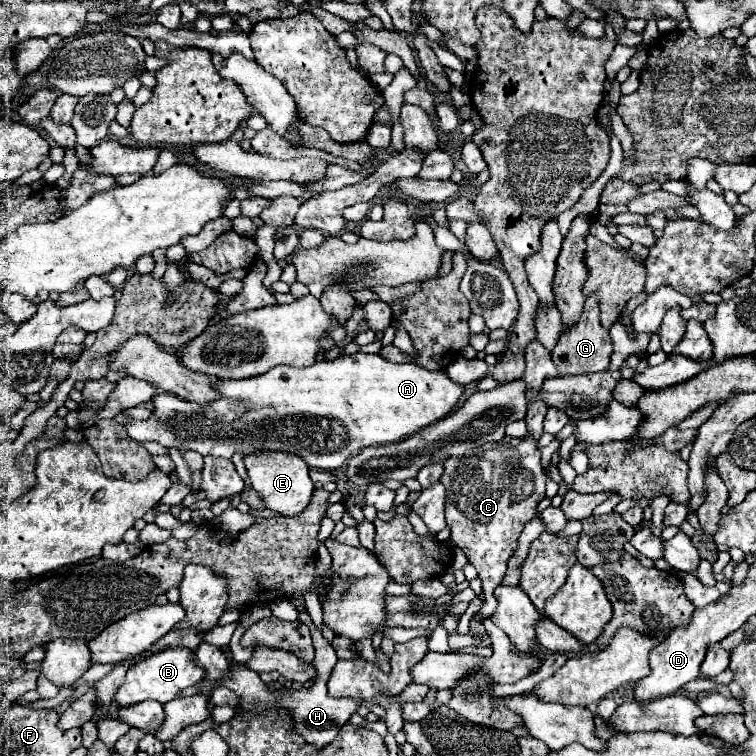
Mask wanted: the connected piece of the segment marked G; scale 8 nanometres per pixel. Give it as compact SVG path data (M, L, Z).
M589 296L585 302L585 308L581 312L581 320L577 322L575 328L571 328L569 332L563 332L559 336L557 346L551 352L551 358L561 376L571 376L571 374L589 374L589 372L607 370L611 352L613 352L613 346L611 346L609 332L605 328L601 328L601 324L599 324L597 296Z

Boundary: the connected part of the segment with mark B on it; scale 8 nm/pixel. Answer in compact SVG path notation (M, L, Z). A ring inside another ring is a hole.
M165 648L163 652L153 654L149 660L135 664L133 668L129 668L125 682L117 690L115 702L119 706L131 706L143 700L157 700L161 704L173 700L181 690L185 690L187 686L195 686L205 676L205 670L193 664L191 654L193 652L185 652L185 648Z

